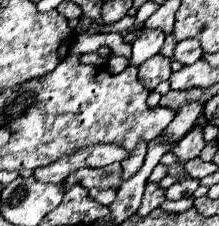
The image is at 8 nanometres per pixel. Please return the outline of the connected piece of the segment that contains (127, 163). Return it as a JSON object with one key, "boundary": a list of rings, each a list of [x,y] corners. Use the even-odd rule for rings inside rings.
{"boundary":[[[136,144],[136,148],[132,148],[132,152],[128,152],[128,158],[122,160],[122,168],[124,168],[124,180],[132,176],[132,172],[138,172],[142,162],[144,162],[144,150],[146,144]]]}

